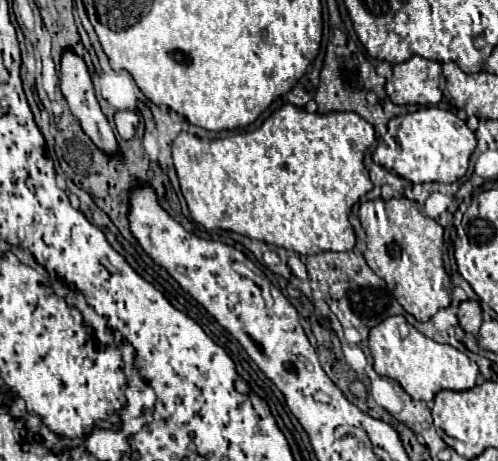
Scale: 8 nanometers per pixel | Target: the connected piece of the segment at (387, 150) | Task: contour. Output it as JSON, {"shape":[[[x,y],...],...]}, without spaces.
{"shape":[[[435,106],[419,108],[415,112],[389,120],[387,132],[381,137],[372,155],[375,163],[395,171],[409,182],[455,182],[467,172],[469,156],[473,154],[477,140],[467,128],[465,120],[449,110]]]}

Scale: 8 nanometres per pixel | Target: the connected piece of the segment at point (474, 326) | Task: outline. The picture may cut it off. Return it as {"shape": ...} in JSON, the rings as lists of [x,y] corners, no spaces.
{"shape":[[[465,300],[459,306],[459,326],[469,332],[469,334],[477,334],[482,324],[482,309],[477,300]]]}

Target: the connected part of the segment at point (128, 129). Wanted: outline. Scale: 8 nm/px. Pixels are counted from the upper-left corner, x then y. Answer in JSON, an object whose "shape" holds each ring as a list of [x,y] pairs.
{"shape":[[[123,110],[123,112],[117,112],[117,114],[115,114],[115,124],[117,124],[119,136],[121,136],[123,140],[131,140],[133,134],[135,134],[135,128],[137,128],[137,124],[139,124],[139,116],[137,116],[137,112],[127,112],[127,110]]]}

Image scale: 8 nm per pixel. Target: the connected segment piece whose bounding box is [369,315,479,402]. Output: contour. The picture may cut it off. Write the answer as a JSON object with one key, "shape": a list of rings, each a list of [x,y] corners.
{"shape":[[[402,315],[391,316],[371,328],[369,348],[373,354],[373,368],[379,376],[387,376],[401,384],[413,400],[433,400],[439,390],[469,390],[477,384],[477,364],[449,344],[439,344],[417,332]]]}

